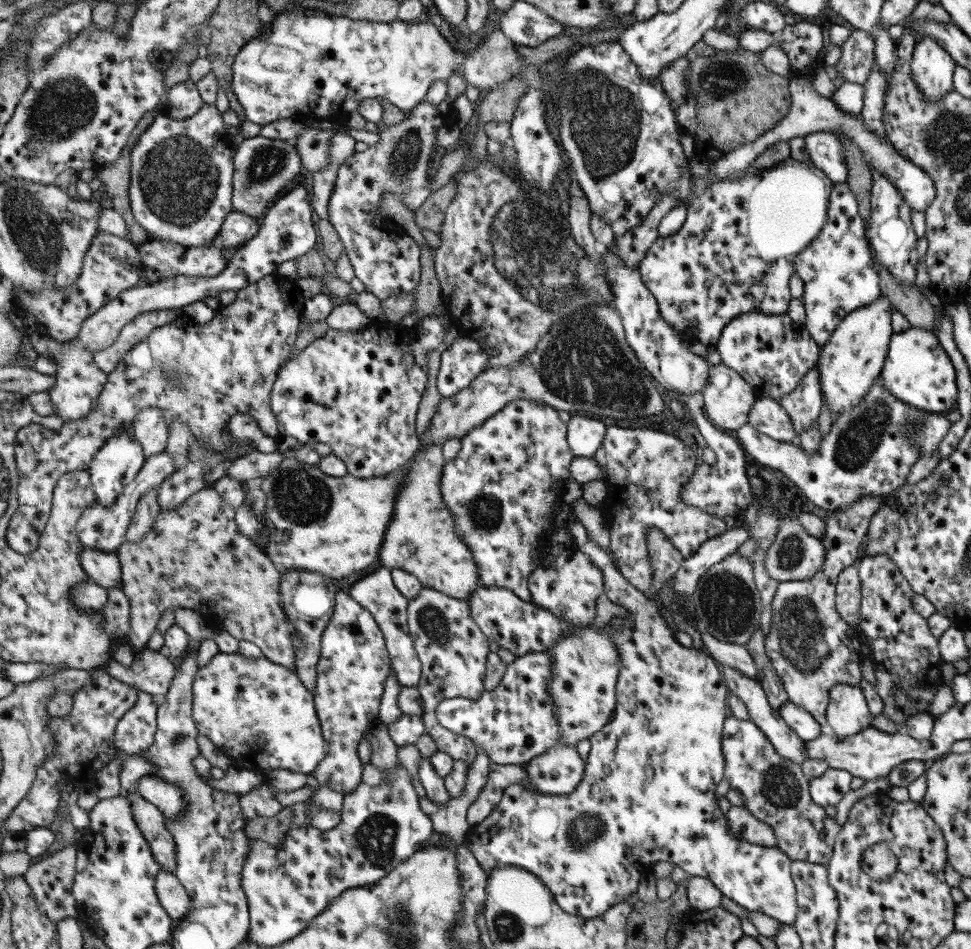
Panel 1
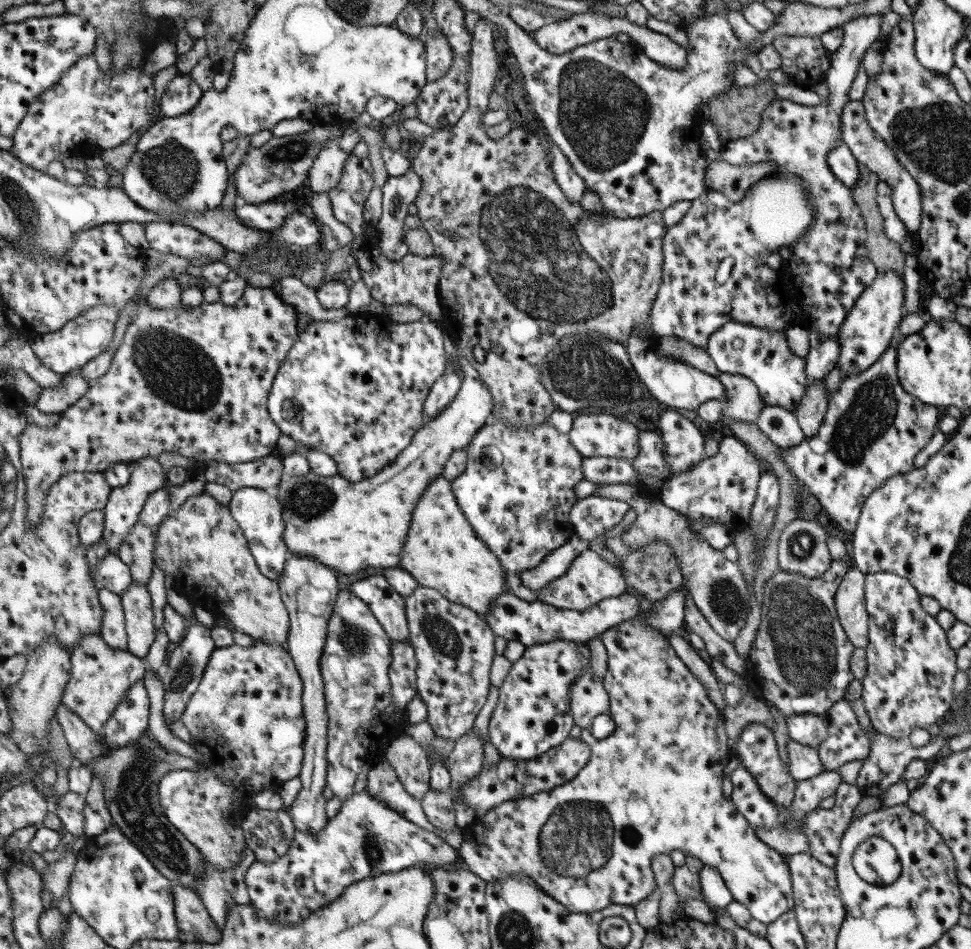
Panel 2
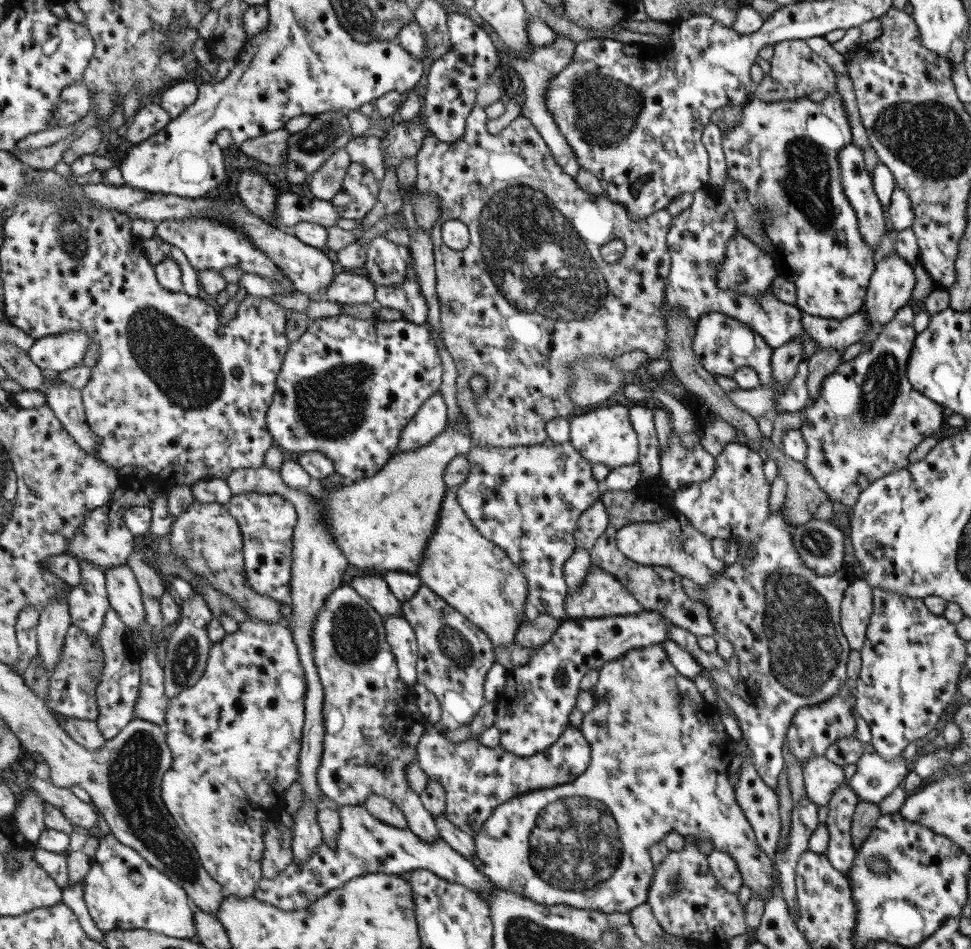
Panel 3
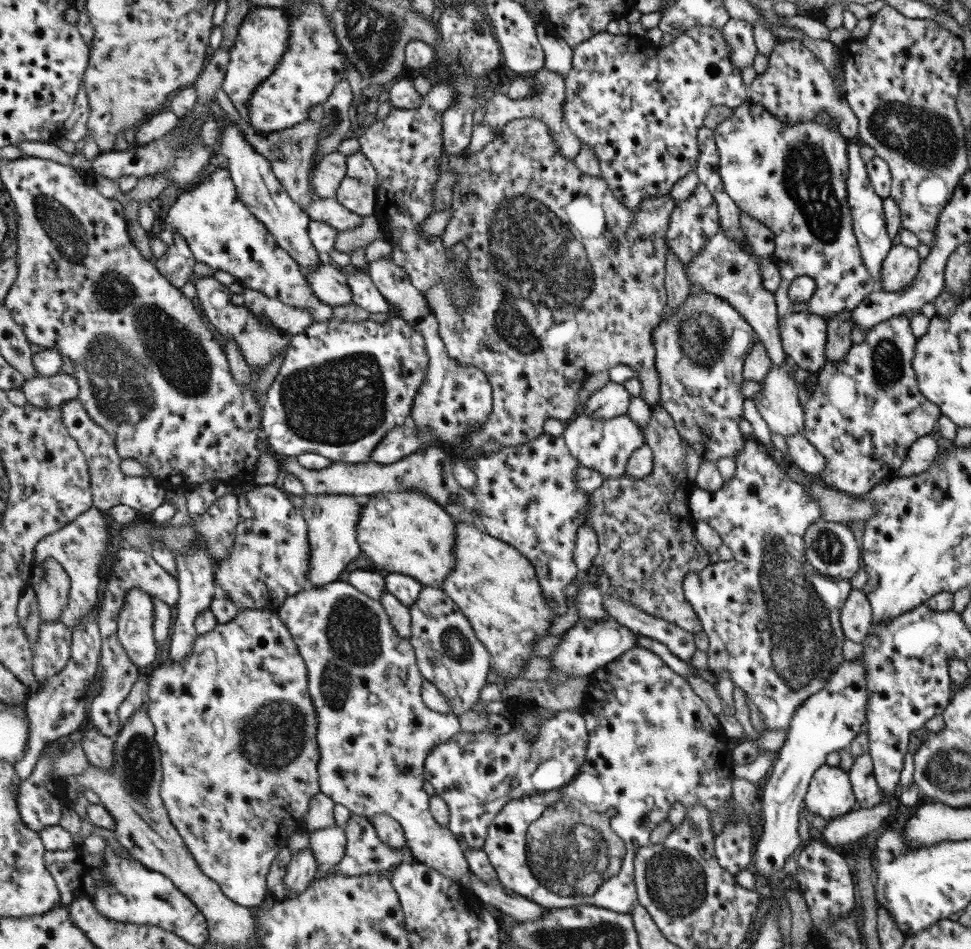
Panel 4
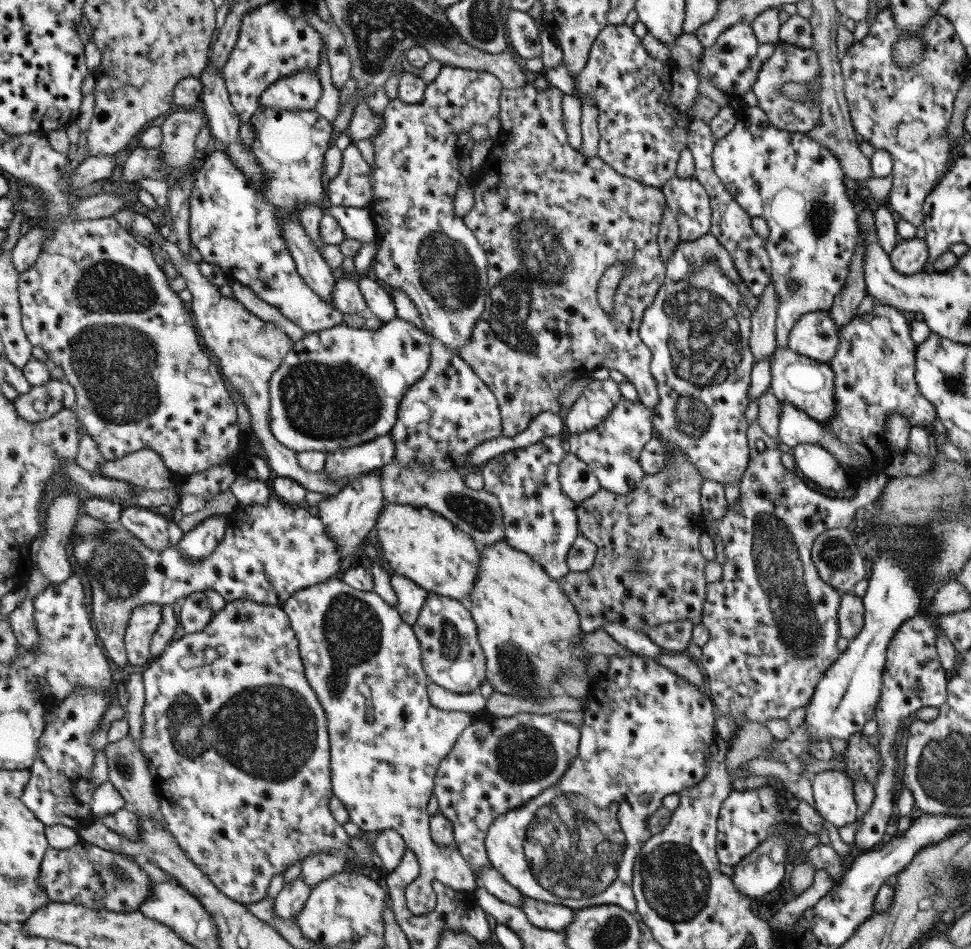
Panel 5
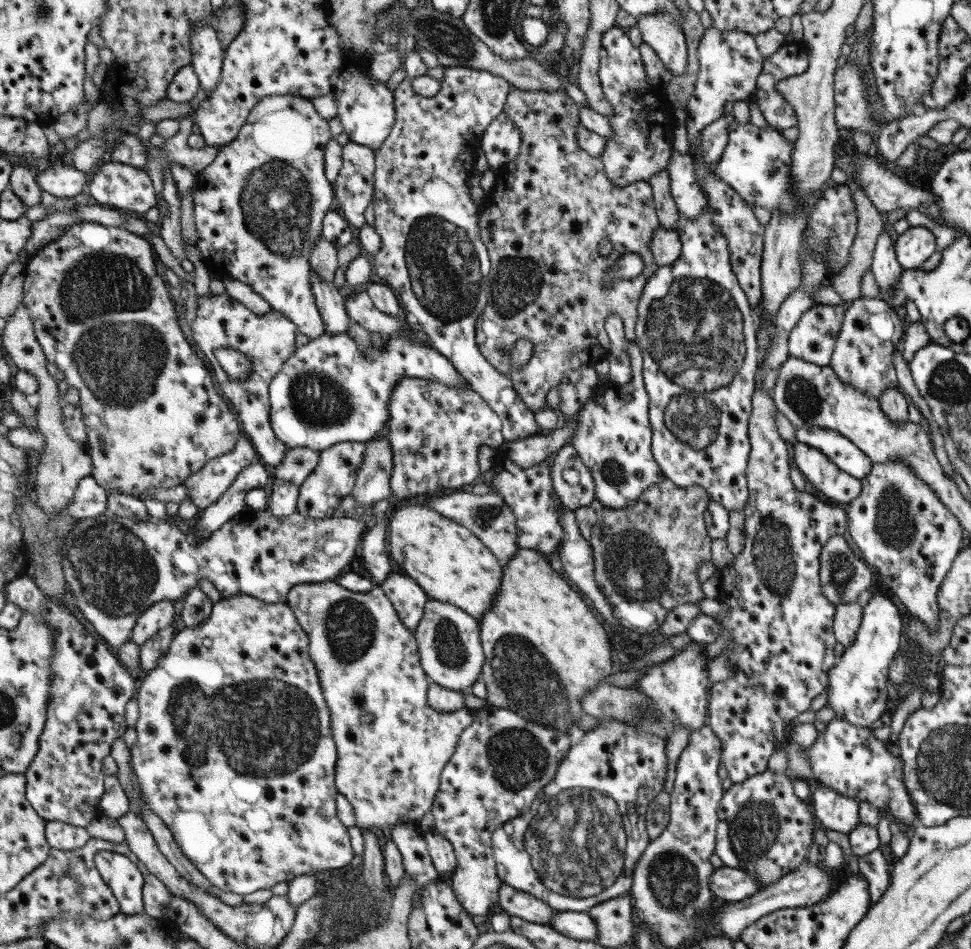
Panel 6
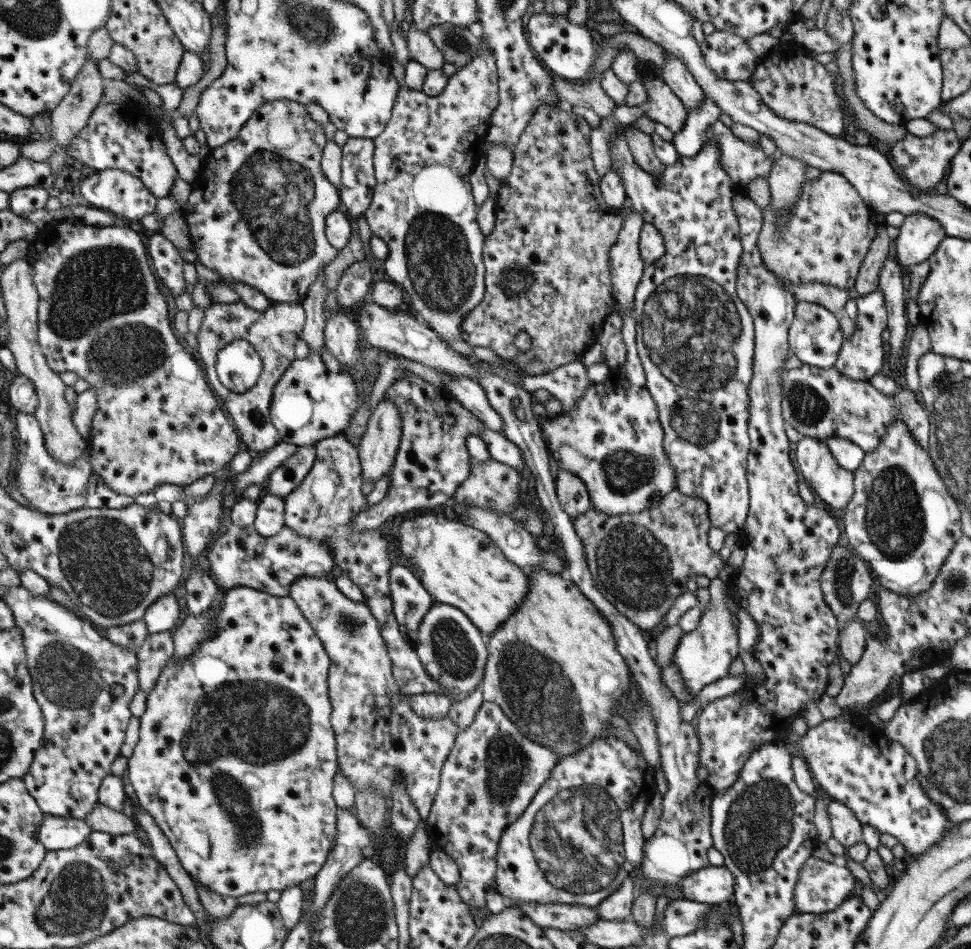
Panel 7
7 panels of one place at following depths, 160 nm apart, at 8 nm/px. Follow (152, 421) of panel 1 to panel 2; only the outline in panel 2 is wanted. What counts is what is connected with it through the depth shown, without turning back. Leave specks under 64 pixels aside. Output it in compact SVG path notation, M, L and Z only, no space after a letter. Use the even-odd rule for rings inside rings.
M146 456L133 466L132 477L129 484L112 490L110 502L104 508L104 530L103 538L107 539L108 552L118 554L123 541L127 539L130 529L140 520L140 514L146 505L147 499L153 492L163 488L168 480L167 471L163 472L163 466L159 464L158 458Z

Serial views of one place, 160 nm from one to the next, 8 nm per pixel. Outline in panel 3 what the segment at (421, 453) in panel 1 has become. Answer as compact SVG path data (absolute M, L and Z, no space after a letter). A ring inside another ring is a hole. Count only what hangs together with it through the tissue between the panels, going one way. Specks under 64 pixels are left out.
M454 488L446 492L438 527L427 545L418 575L453 608L479 625L493 646L515 646L515 632L523 621L524 613L531 611L526 604L529 595L526 577L502 548L483 536L467 516Z

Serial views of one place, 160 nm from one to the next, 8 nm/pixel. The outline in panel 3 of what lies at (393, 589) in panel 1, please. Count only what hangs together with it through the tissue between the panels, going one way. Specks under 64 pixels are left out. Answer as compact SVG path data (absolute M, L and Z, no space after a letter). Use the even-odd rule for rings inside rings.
M360 576L354 578L351 585L365 600L370 601L371 606L385 618L404 614L403 601L395 596L395 593L390 589L390 584L384 578Z

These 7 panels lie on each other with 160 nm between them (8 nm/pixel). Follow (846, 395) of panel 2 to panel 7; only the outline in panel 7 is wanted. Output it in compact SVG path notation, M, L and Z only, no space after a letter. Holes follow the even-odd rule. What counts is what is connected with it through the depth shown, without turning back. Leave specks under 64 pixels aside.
M877 289L870 294L859 295L854 301L857 305L857 317L853 323L855 330L848 340L843 340L833 367L848 379L868 382L886 364L886 347L880 337L886 328L887 310L883 294Z

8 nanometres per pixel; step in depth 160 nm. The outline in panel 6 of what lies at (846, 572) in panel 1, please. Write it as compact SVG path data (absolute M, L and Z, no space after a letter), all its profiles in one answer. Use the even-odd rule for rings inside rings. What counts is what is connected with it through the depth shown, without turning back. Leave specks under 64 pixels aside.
M857 602L834 605L832 633L834 639L844 648L851 646L855 640L862 617L862 606Z

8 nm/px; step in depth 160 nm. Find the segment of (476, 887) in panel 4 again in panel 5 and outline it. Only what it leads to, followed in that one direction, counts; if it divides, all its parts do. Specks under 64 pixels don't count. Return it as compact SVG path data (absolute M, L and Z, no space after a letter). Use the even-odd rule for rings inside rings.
M524 896L520 906L517 906L526 913L527 920L537 928L550 931L563 931L571 924L574 909L561 905L547 904Z

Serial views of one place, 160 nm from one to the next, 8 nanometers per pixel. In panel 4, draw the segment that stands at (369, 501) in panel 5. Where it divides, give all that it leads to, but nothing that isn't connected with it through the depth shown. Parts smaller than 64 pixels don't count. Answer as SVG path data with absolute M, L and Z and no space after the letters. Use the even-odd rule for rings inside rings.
M306 494L302 515L310 528L311 570L308 579L315 587L339 581L349 562L362 558L358 540L358 524L364 509L365 499L353 495L311 495Z

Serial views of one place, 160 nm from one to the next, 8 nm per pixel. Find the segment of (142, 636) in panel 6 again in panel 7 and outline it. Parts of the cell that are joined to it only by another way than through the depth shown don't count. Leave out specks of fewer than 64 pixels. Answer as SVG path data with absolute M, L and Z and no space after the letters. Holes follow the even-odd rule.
M169 595L158 598L148 609L144 616L150 634L172 631L177 622L181 620L181 606L177 596Z

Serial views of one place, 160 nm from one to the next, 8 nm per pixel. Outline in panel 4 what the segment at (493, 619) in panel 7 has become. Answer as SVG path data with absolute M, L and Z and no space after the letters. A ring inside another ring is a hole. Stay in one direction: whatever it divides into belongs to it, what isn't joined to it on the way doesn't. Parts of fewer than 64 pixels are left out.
M414 488L405 492L372 494L365 501L358 524L362 559L389 573L412 576L427 587L442 588L457 564L456 522L447 509L433 496Z

